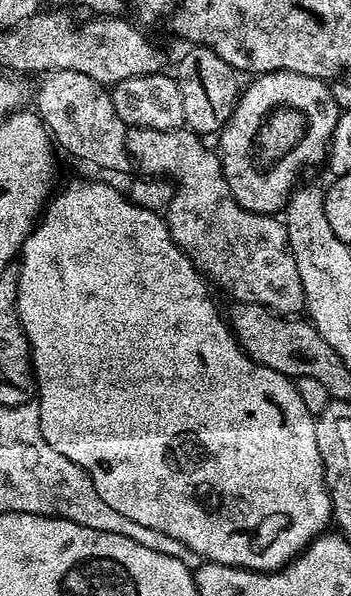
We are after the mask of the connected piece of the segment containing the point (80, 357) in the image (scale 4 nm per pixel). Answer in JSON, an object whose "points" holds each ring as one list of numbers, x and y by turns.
{"points":[[75,179,64,191,58,191,50,196,41,222,23,242,21,262,17,267,19,320,31,347,31,366,35,373,41,433,45,441,49,441,61,457,69,457,69,461,76,463,91,478,101,501,105,501,109,509,117,509,117,513,129,517,129,521,145,525,145,529,169,533,169,537,189,545,189,549,204,561,272,573,286,567,328,530,333,519,331,492,327,490,321,453,317,443,307,443,307,439,317,439,317,433,314,431,309,435,307,419,293,415,300,407,300,403,291,403,294,382,283,387,288,376,258,366,243,352,231,333,228,320,219,316,207,292,204,276,173,241,160,212,138,207,122,190,98,183,95,179]]}

